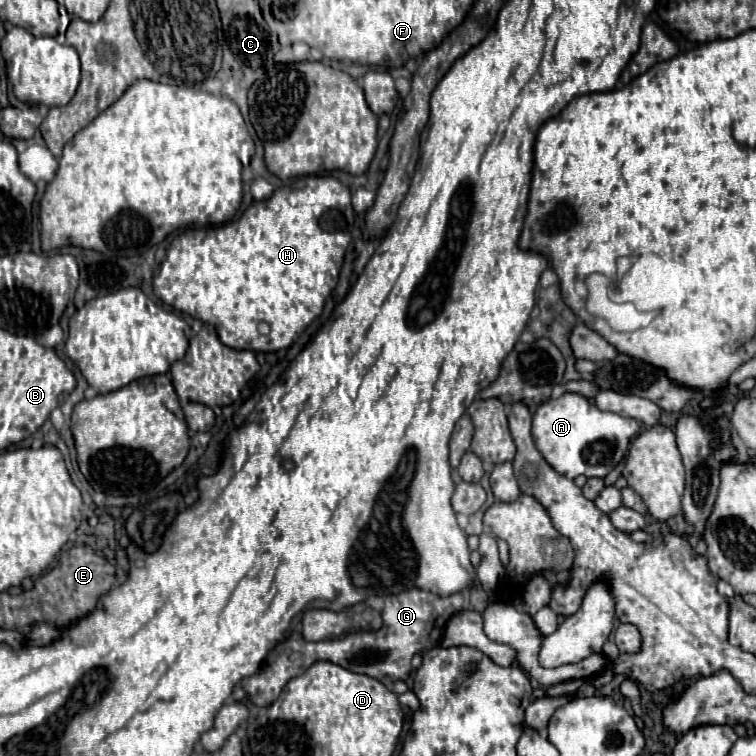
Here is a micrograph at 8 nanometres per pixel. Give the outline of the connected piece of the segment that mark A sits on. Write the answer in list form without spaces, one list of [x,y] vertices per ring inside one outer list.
[[[575,392],[543,402],[533,414],[533,440],[543,458],[567,478],[605,478],[629,452],[631,438],[639,434],[635,418],[623,418],[615,412],[603,412]]]

